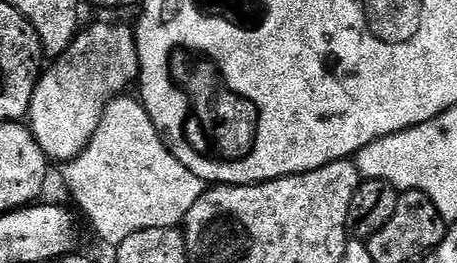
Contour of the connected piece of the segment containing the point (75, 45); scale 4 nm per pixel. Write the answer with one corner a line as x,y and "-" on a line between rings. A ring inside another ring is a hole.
97,23
80,32
58,59
40,72
31,97
27,126
50,161
70,163
91,141
105,106
114,97
126,94
129,83
138,82
141,70
137,37
132,26

